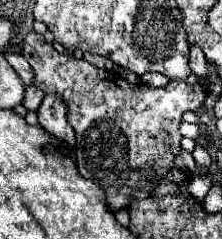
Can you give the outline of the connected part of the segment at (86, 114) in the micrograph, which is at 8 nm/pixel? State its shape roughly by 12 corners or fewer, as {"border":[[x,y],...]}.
{"border":[[58,53],[22,55],[58,93],[82,177],[112,211],[154,193],[202,85],[128,83]]}

